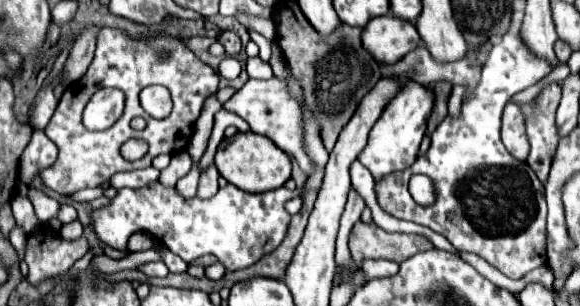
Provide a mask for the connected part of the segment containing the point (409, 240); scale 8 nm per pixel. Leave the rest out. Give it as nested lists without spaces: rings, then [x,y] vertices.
[[[359,220],[353,226],[349,248],[355,260],[355,266],[359,268],[365,258],[387,258],[401,264],[413,254],[433,248],[433,244],[427,238],[415,236],[415,234],[387,234],[375,222],[363,224]]]

